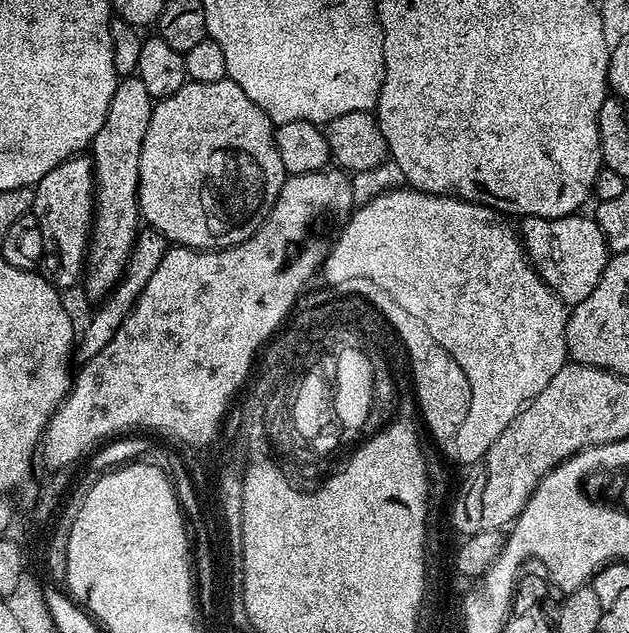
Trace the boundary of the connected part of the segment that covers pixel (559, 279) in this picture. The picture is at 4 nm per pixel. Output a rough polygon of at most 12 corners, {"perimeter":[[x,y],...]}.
{"perimeter":[[589,215],[528,216],[530,264],[567,306],[612,255]]}

